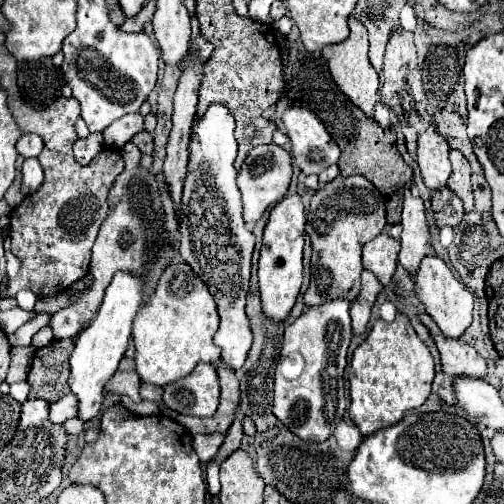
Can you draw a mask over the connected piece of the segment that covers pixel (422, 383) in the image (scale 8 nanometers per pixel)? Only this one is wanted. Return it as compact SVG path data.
M397 314L391 324L377 320L367 340L353 352L349 370L349 416L359 432L369 436L381 428L397 424L405 412L419 408L431 392L431 382L433 356L415 334L409 318L405 314Z

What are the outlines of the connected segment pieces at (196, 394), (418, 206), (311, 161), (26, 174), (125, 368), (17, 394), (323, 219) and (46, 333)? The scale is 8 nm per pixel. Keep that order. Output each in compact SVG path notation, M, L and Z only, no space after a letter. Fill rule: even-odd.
M199 362L191 374L179 382L167 384L163 388L163 402L179 414L211 418L219 404L219 380L215 366Z
M403 190L403 216L401 216L401 252L399 262L407 272L415 272L423 256L431 250L429 246L429 228L425 218L423 200L411 196L411 192Z
M293 106L283 114L283 124L285 124L289 140L293 142L293 152L291 152L293 160L301 168L303 174L321 174L331 164L337 164L339 154L341 154L339 146L335 144L335 140L327 132L327 128L319 122L319 118L311 110Z
M31 158L31 160L25 160L23 162L23 194L31 194L35 192L41 182L43 182L43 170L41 170L41 164L37 158Z
M131 340L131 344L129 344L129 348L127 348L115 376L105 386L105 394L129 396L133 402L141 402L139 386L141 386L141 378L139 378L139 374L135 370L135 346L133 346L133 340Z
M27 380L13 384L13 386L11 386L11 396L13 396L19 404L21 404L21 402L25 402L25 400L27 400L27 396L29 396L29 384L27 384Z
M337 176L319 188L309 206L307 236L313 246L311 284L305 292L305 304L315 306L333 298L355 300L361 292L361 248L387 226L385 202L379 190L365 176Z
M41 328L35 336L33 336L33 340L31 340L31 346L35 348L35 350L41 350L43 346L47 346L49 342L53 340L53 332L51 332L51 328Z

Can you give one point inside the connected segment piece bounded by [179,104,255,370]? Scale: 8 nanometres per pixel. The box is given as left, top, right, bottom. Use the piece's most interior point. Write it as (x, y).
(215, 241)

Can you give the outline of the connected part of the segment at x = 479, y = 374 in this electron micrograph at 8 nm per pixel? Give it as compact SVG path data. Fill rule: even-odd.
M419 314L421 322L427 326L431 332L437 350L441 354L441 366L443 372L449 376L473 376L473 378L483 378L487 372L485 360L477 354L473 346L459 338L447 338L439 332L439 326L431 320L427 314Z

